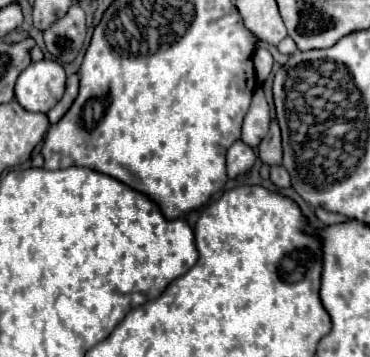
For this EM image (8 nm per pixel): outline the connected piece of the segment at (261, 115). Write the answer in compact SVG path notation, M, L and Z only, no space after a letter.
M261 87L255 89L253 93L253 101L251 107L243 119L243 131L241 131L241 141L249 147L257 147L261 143L261 139L267 135L269 131L269 105L265 101L265 93Z

